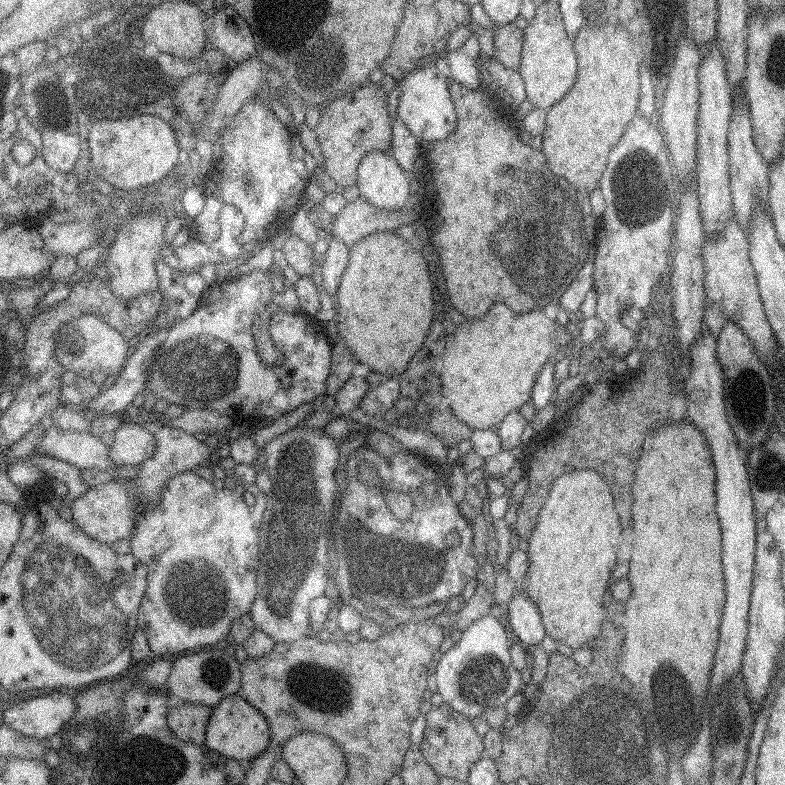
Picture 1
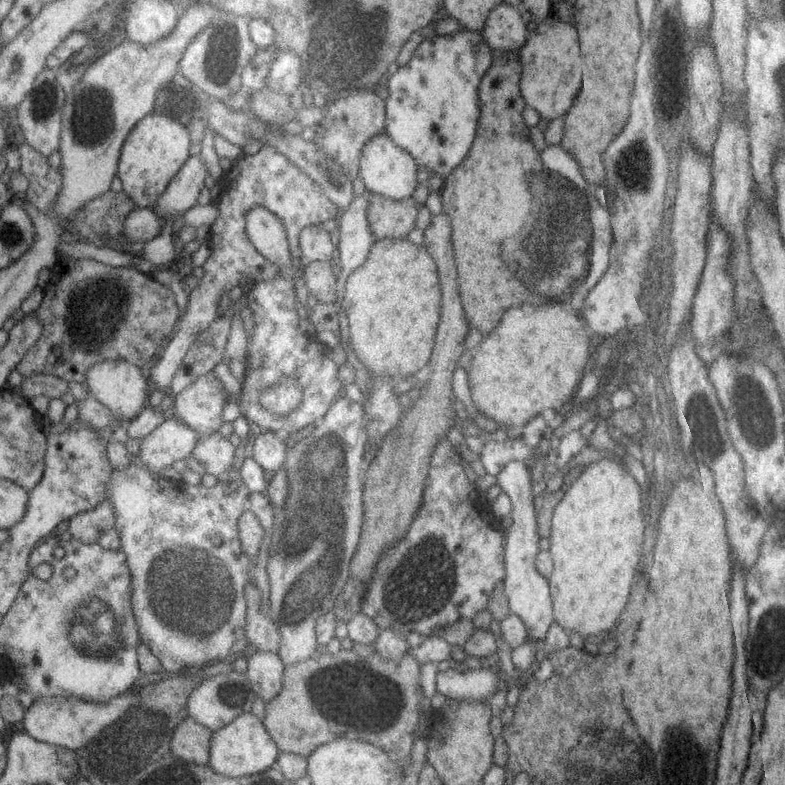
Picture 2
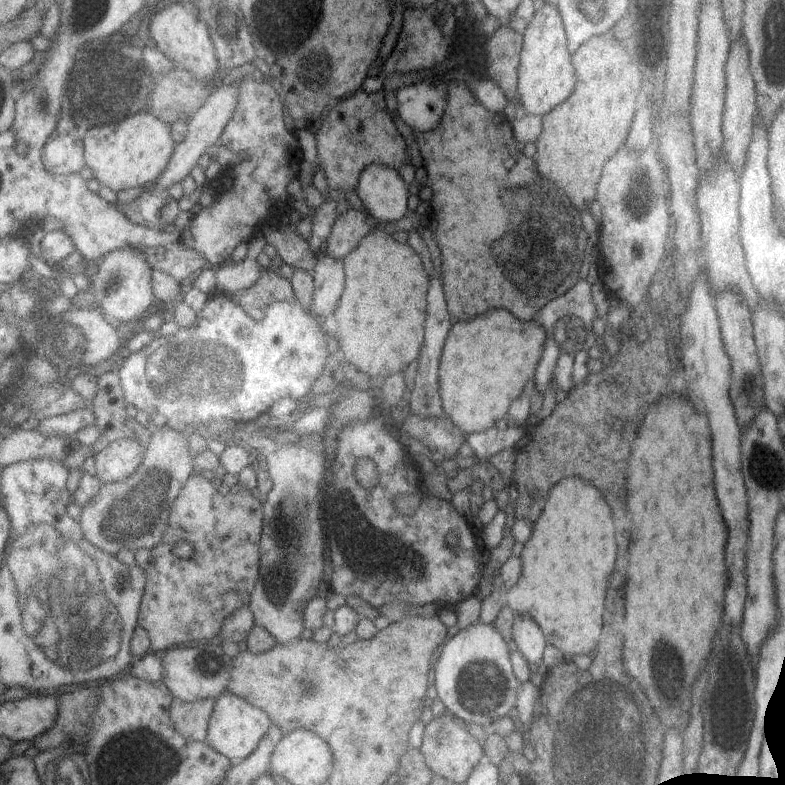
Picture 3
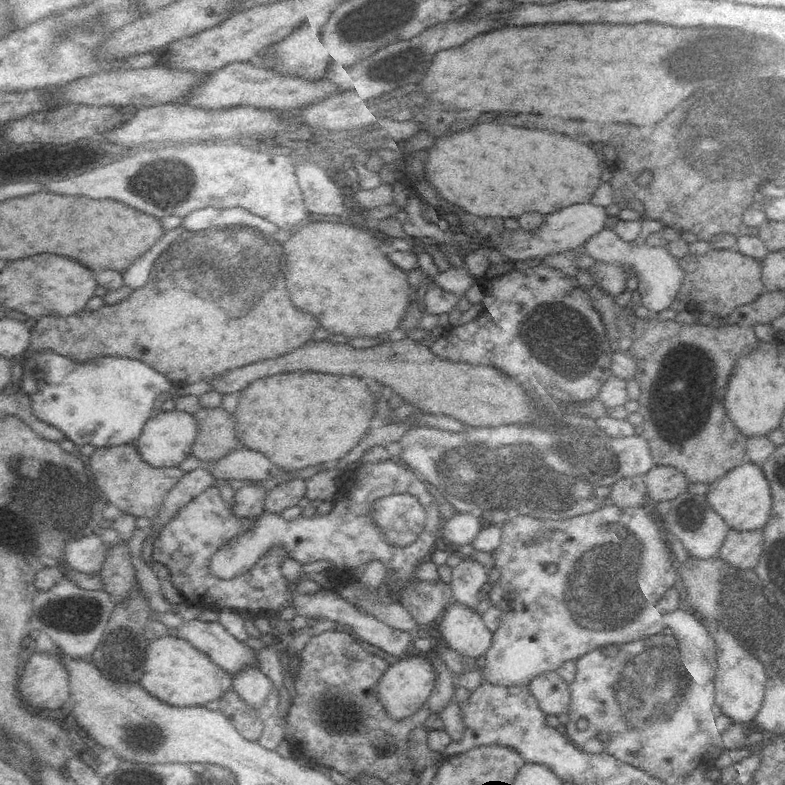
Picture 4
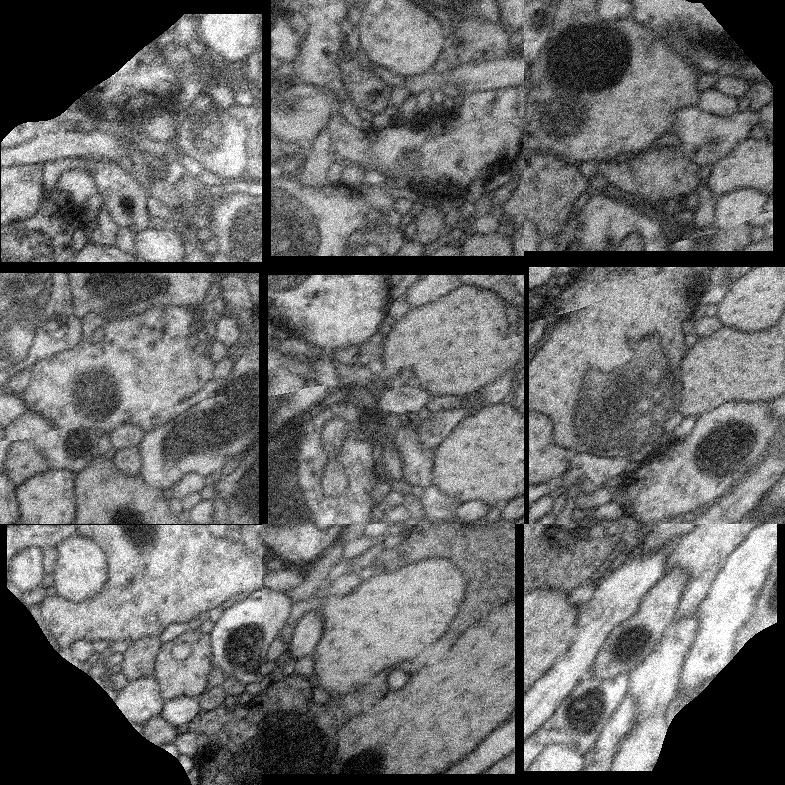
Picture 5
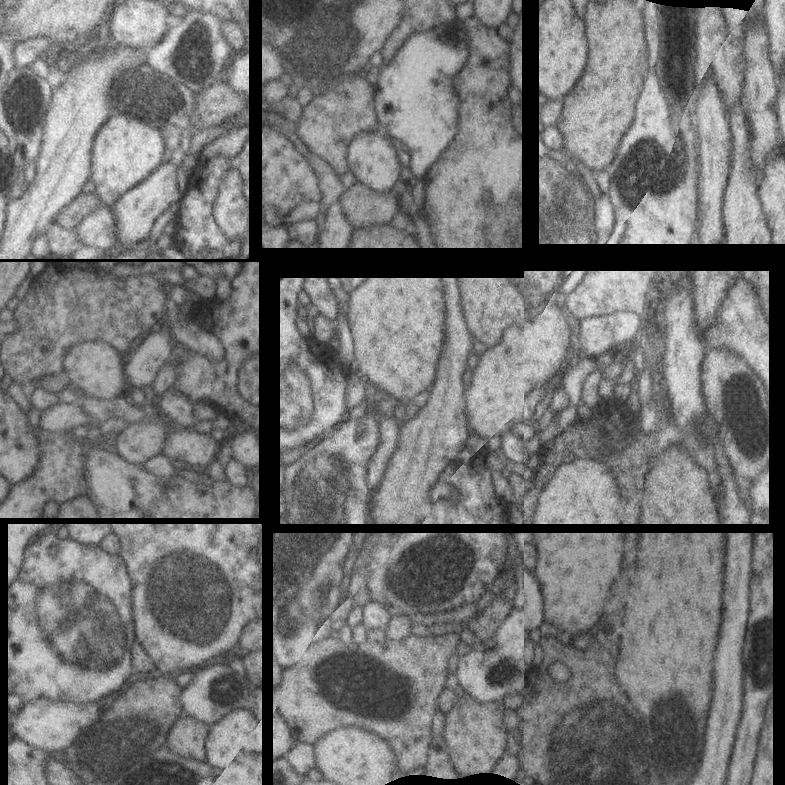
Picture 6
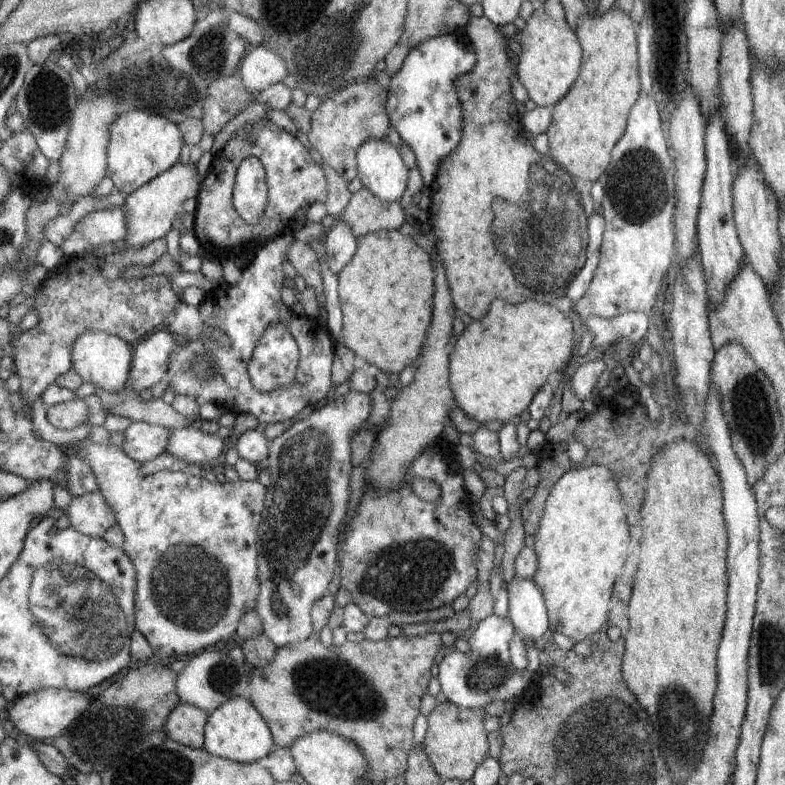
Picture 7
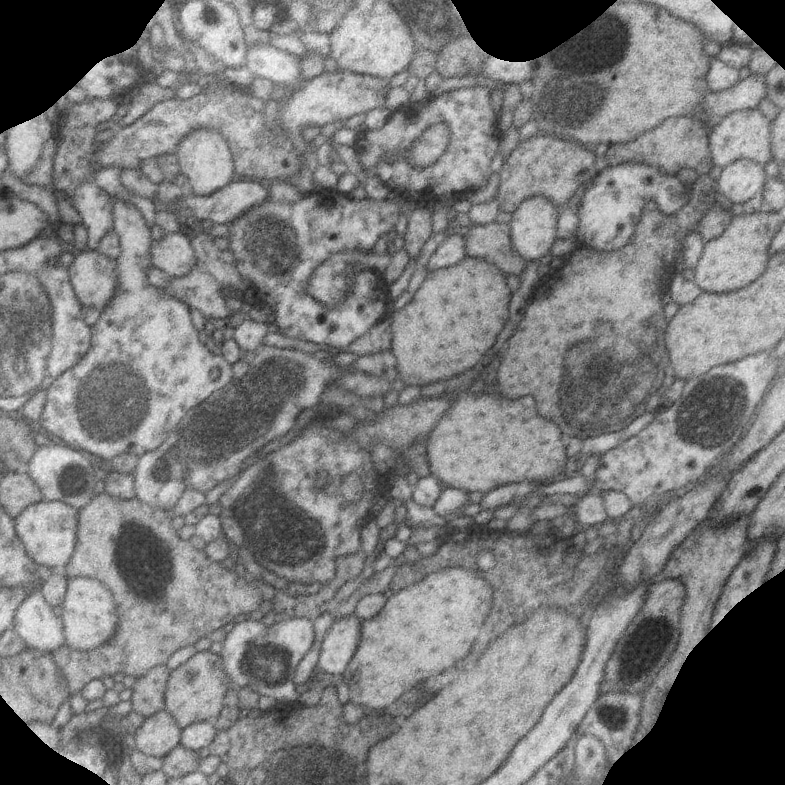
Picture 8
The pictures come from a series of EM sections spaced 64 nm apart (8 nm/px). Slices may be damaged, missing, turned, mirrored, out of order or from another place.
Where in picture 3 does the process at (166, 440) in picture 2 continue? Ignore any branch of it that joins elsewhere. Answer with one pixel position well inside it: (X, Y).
(118, 461)

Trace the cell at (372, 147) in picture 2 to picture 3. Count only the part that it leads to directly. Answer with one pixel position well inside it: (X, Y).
(385, 196)

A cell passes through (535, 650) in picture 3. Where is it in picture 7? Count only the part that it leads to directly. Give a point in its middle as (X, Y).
(527, 606)

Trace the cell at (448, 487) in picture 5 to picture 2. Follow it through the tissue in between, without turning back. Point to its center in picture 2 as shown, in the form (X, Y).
(534, 359)

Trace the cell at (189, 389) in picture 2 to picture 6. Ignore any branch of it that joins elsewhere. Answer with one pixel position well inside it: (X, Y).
(175, 404)

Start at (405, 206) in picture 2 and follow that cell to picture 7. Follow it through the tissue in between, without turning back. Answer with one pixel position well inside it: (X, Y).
(365, 213)

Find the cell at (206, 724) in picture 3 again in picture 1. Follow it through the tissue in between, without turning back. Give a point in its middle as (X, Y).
(189, 721)

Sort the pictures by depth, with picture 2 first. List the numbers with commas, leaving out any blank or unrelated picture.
2, 4, 6, 7, 8, 1, 5, 3

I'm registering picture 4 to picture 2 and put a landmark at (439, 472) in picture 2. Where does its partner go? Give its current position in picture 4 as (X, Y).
(460, 353)

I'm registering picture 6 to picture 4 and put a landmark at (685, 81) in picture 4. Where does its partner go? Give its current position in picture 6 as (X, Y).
(654, 720)

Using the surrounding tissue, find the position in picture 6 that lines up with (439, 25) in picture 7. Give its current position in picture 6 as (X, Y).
(430, 22)

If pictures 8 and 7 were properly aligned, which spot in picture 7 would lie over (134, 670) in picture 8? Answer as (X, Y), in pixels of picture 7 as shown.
(394, 772)

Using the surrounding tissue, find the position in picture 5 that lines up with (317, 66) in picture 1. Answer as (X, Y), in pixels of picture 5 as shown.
(564, 115)

